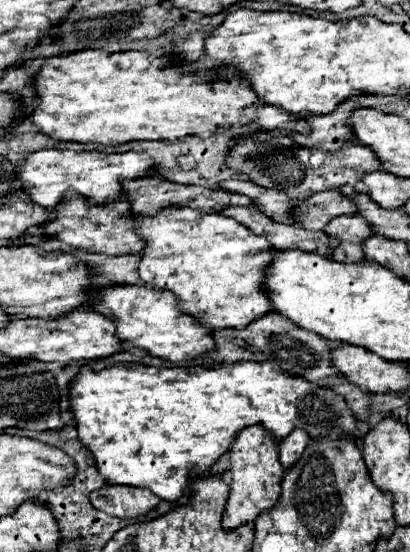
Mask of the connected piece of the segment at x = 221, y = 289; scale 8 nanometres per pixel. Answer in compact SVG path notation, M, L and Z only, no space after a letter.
M166 208L160 216L140 218L136 232L146 242L138 268L144 284L176 294L180 308L192 312L206 328L240 330L274 310L264 288L274 246L234 218L204 216L192 208Z

